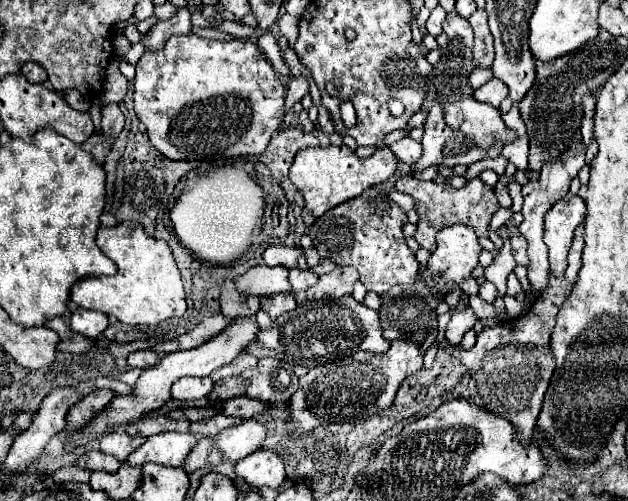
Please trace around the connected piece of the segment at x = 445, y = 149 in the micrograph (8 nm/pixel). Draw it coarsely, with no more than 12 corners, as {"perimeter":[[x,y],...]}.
{"perimeter":[[436,100],[424,122],[424,152],[414,164],[470,166],[502,152],[476,146],[472,136],[448,128]]}

